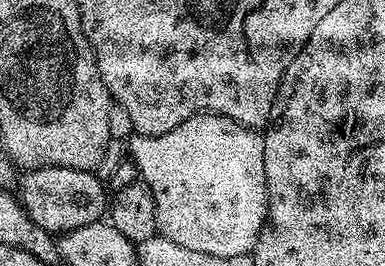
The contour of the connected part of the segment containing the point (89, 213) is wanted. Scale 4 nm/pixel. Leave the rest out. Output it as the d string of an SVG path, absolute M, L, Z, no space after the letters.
M47 166L37 170L29 170L19 179L18 201L24 210L47 234L59 236L74 232L74 228L86 228L86 224L94 224L105 217L110 206L110 194L105 183L96 172L79 170L78 168L62 168L61 166Z

